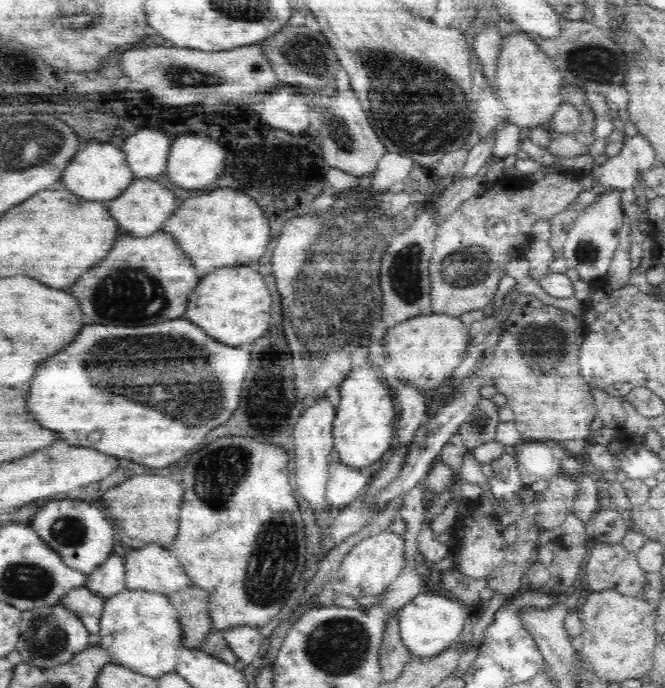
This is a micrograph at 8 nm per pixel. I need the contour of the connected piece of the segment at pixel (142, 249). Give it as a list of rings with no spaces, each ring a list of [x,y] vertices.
[[[163,231],[138,238],[120,233],[108,256],[82,274],[68,292],[78,298],[82,312],[96,324],[136,327],[184,318],[189,294],[199,280],[192,262],[180,252],[176,241]]]

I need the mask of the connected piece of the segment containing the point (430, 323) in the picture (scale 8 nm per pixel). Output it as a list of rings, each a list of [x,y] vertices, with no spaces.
[[[430,312],[389,327],[382,345],[388,352],[388,367],[393,374],[425,393],[438,388],[458,368],[469,346],[469,330],[458,317]]]

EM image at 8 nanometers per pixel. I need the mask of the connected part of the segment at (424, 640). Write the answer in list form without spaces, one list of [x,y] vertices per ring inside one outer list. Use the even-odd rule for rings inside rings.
[[[420,593],[399,610],[399,633],[411,657],[434,658],[458,642],[470,610],[460,600],[438,594]]]

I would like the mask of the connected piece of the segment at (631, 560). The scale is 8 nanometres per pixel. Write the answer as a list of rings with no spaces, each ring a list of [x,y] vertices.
[[[592,541],[590,558],[584,566],[582,578],[584,586],[591,591],[603,591],[614,589],[626,596],[639,596],[644,582],[646,582],[647,572],[638,565],[638,559],[634,552],[628,551],[622,543],[606,544],[600,541]]]

